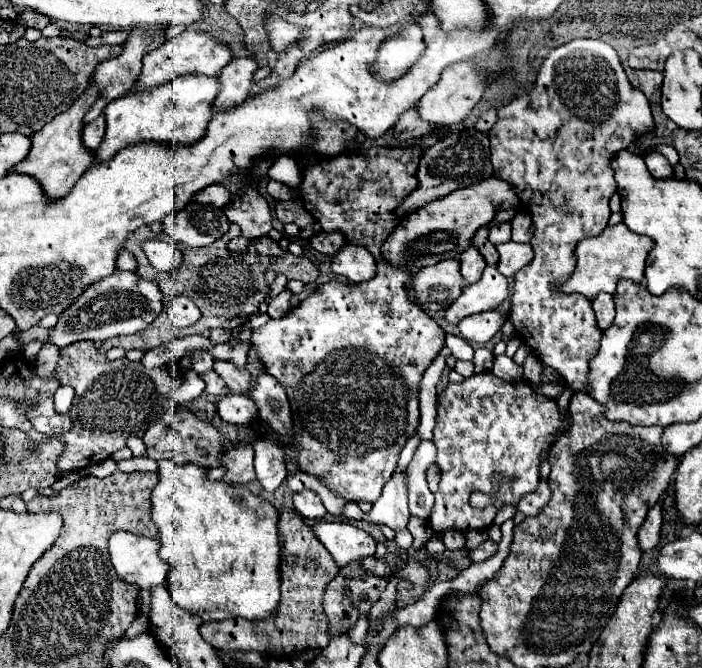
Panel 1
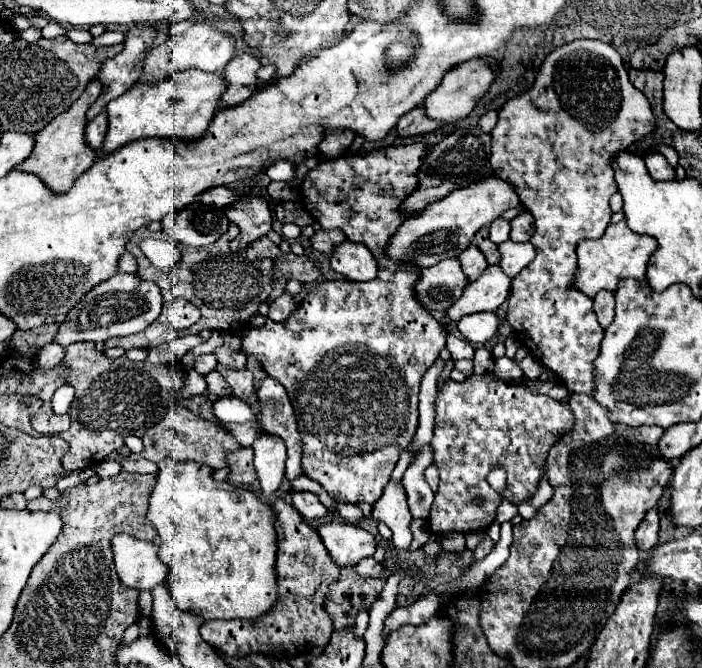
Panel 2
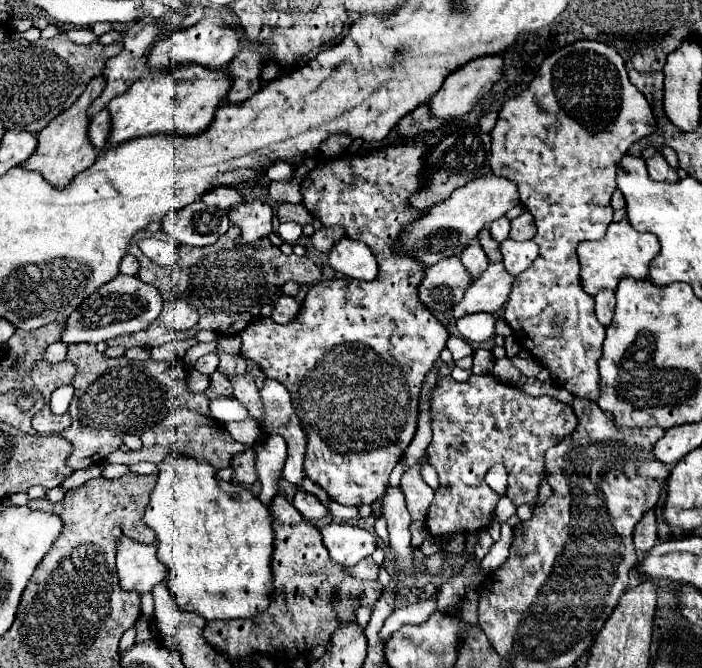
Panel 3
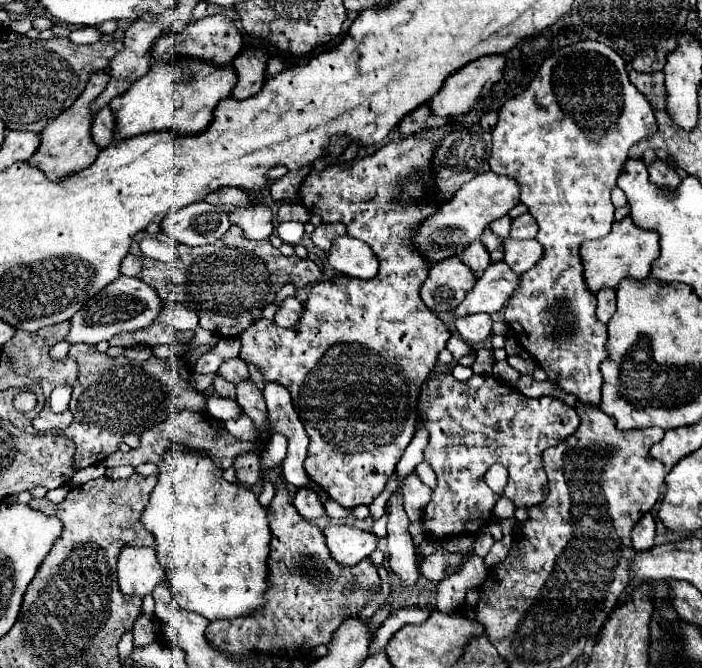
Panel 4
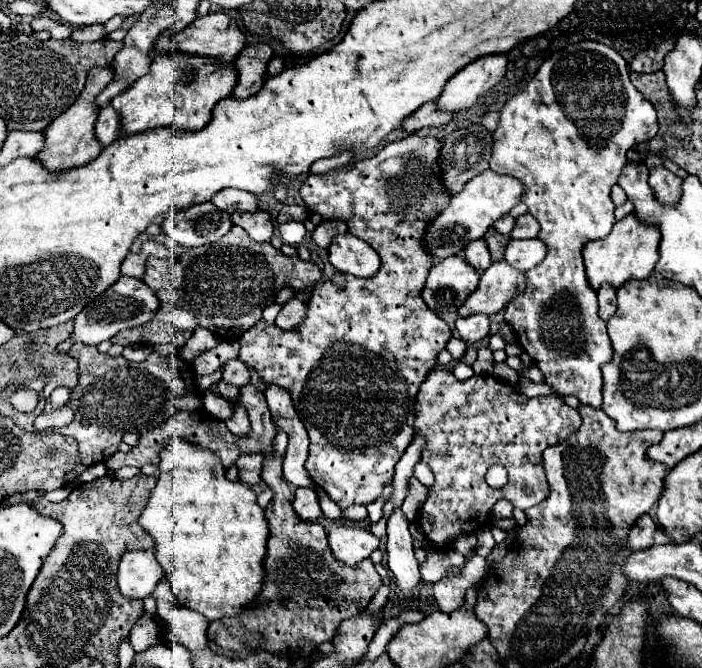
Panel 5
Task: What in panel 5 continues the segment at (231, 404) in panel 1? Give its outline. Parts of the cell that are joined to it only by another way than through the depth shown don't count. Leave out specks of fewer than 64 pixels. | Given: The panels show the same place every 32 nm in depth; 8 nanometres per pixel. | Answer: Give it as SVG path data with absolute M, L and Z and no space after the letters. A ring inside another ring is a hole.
M210 390L202 392L202 400L204 400L204 408L208 414L212 414L218 420L228 420L234 414L234 404L220 398L218 394L212 394Z

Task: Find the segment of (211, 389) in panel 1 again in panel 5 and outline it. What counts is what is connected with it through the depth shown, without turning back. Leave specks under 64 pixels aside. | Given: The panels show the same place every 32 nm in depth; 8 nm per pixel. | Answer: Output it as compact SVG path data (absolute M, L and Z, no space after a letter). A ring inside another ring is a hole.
M224 380L216 382L216 392L222 396L222 398L228 398L230 402L234 402L238 398L238 388L234 384L228 384Z

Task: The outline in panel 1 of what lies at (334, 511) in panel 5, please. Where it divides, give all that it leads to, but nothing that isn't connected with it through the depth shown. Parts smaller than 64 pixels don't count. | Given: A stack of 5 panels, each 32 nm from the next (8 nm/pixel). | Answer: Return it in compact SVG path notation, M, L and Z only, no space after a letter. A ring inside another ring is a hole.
M406 470L392 474L390 482L382 490L382 496L374 502L368 514L363 514L357 503L349 502L344 507L343 515L348 519L366 520L372 524L386 524L394 528L398 546L408 550L412 546L412 534L406 530L406 524L410 518Z

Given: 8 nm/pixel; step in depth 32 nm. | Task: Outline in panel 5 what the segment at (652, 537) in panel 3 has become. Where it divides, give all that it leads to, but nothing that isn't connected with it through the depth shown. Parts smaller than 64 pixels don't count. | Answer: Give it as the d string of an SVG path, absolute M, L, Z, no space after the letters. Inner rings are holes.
M644 514L638 518L638 522L632 526L630 530L630 538L628 538L628 548L630 550L644 550L650 548L654 544L654 532L656 532L656 524L652 520L650 514Z

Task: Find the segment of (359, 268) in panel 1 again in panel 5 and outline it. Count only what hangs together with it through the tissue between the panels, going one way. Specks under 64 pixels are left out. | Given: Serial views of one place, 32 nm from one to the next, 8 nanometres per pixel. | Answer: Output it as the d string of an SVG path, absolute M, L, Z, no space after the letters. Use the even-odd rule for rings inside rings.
M350 232L336 236L328 248L328 254L330 264L338 272L346 272L358 278L372 278L380 266L378 254L364 240L352 236Z

